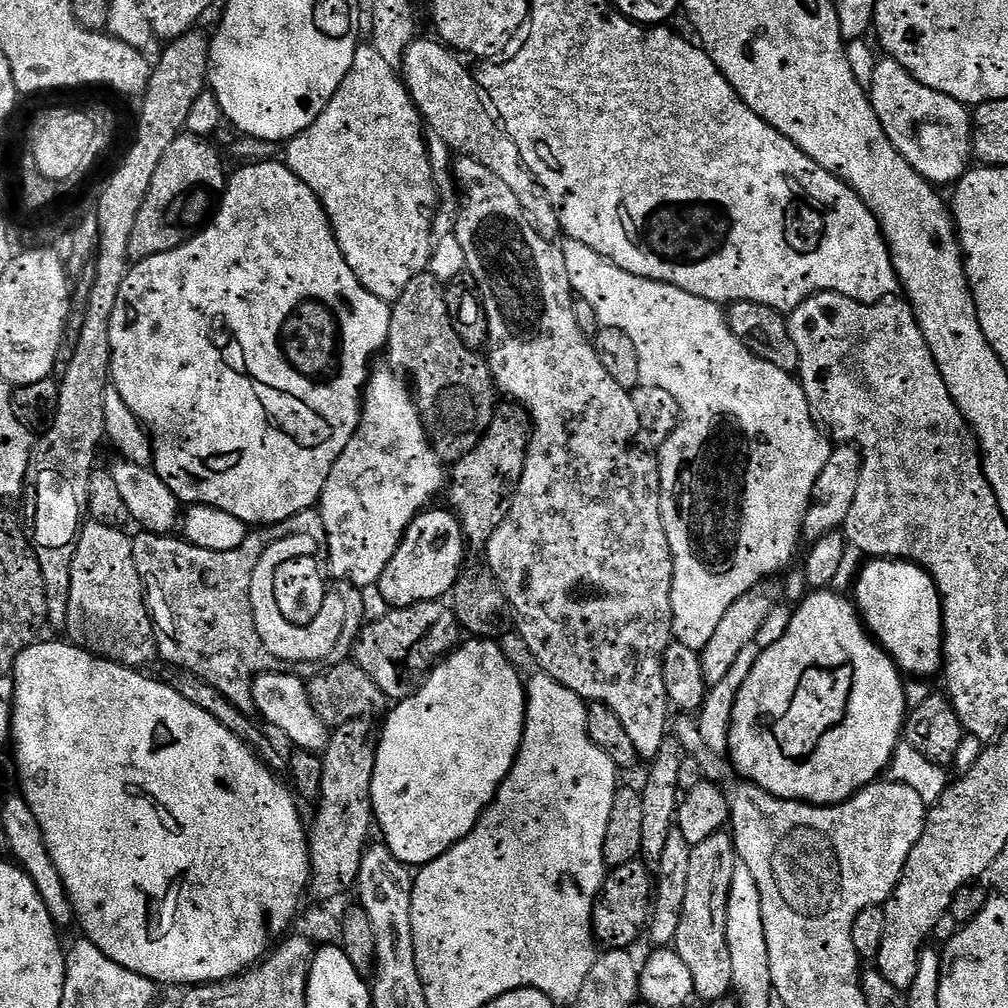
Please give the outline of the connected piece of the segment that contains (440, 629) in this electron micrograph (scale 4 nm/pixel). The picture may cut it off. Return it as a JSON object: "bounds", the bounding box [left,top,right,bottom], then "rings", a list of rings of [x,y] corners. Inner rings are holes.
{"bounds":[354,600,461,702],"rings":[[[431,600],[409,608],[393,608],[380,621],[365,623],[360,637],[356,639],[354,663],[374,678],[374,686],[378,686],[389,701],[399,702],[415,694],[427,680],[429,672],[461,640],[460,623],[447,603]]]}

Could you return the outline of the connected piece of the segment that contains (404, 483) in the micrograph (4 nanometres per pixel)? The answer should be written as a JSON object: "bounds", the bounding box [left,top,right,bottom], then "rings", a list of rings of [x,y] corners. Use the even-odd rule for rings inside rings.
{"bounds":[318,367,446,590],"rings":[[[377,367],[369,375],[368,382],[364,386],[360,421],[346,450],[338,454],[338,462],[334,462],[330,478],[326,478],[326,486],[322,490],[318,505],[320,520],[324,523],[323,539],[326,541],[329,564],[327,567],[330,572],[332,567],[333,577],[336,575],[340,580],[349,580],[356,590],[370,587],[379,581],[390,558],[394,558],[410,522],[420,512],[425,511],[435,501],[432,499],[439,492],[441,495],[446,488],[445,465],[432,451],[424,423],[420,421],[416,409],[411,387],[391,367],[383,367],[380,369]]]}

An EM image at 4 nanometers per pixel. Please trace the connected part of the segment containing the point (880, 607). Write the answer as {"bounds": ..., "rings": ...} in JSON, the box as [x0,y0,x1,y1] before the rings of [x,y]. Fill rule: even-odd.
{"bounds":[856,558,944,676],"rings":[[[872,558],[856,580],[856,610],[872,639],[888,651],[901,673],[932,676],[944,663],[943,606],[930,573],[906,560]]]}

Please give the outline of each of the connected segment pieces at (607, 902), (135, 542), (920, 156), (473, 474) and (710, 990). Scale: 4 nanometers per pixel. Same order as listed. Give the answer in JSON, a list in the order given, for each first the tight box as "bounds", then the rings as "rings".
[{"bounds":[592,858,654,949],"rings":[[[637,858],[607,873],[600,898],[592,911],[592,934],[601,945],[609,949],[631,949],[639,936],[645,935],[654,901],[654,872],[643,859]]]},{"bounds":[132,527,278,713],"rings":[[[257,527],[238,550],[225,552],[202,550],[172,534],[143,530],[137,533],[132,536],[132,553],[138,574],[144,579],[148,610],[157,631],[159,659],[202,678],[238,710],[251,713],[252,684],[263,672],[278,668],[276,656],[258,638],[250,602],[250,582],[258,558],[278,538],[277,529]]]},{"bounds":[870,58,973,186],"rings":[[[883,58],[876,64],[872,72],[872,88],[870,84],[870,95],[872,105],[878,114],[878,122],[882,122],[882,130],[886,130],[886,138],[892,140],[892,145],[922,174],[933,186],[940,184],[955,185],[956,181],[969,171],[973,163],[972,154],[972,117],[969,105],[960,104],[954,98],[950,98],[941,92],[930,90],[930,86],[922,86],[911,76],[898,61],[891,58]]]},{"bounds":[446,402,532,549],"rings":[[[504,402],[497,407],[478,446],[451,465],[450,483],[446,488],[447,503],[460,521],[464,543],[469,549],[487,549],[494,530],[502,526],[502,518],[506,518],[512,495],[520,484],[531,439],[532,421],[528,419],[528,413],[515,402]]]},{"bounds":[674,831,738,1002],"rings":[[[727,831],[715,832],[706,842],[692,845],[690,871],[686,882],[686,902],[674,950],[694,978],[694,993],[704,1002],[723,1000],[732,992],[730,946],[726,942],[726,910],[730,906],[730,882],[738,863],[736,844]]]}]

